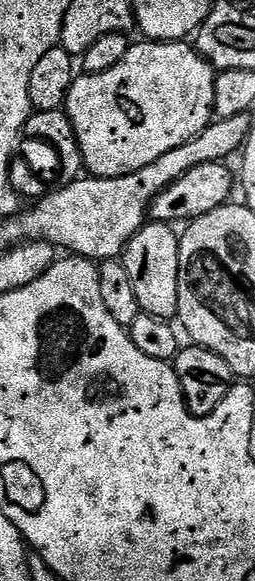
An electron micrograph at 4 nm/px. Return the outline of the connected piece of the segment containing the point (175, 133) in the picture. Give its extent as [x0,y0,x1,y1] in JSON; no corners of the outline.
[63,42,216,179]

